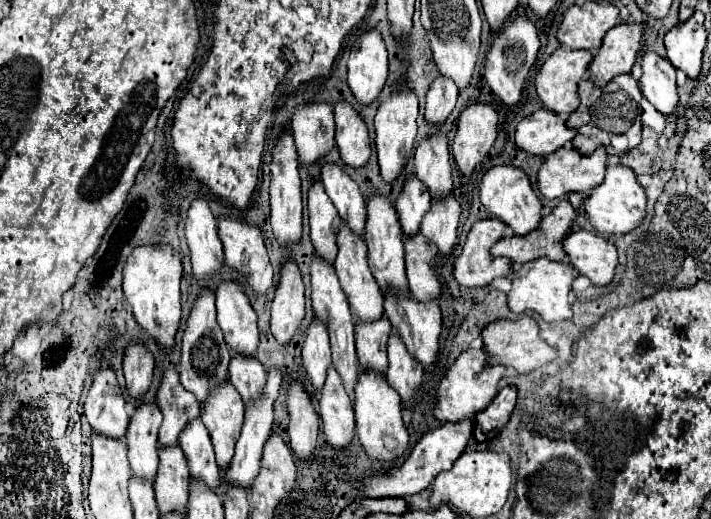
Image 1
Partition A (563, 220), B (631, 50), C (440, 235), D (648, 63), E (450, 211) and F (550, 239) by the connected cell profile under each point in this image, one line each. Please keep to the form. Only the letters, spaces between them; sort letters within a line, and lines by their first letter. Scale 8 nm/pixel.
A F
B
C E
D

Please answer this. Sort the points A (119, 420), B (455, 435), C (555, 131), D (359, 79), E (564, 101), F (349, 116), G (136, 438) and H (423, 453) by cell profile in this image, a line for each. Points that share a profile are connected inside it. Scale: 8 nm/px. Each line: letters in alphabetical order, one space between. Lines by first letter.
A
B H
C
D
E
F
G

